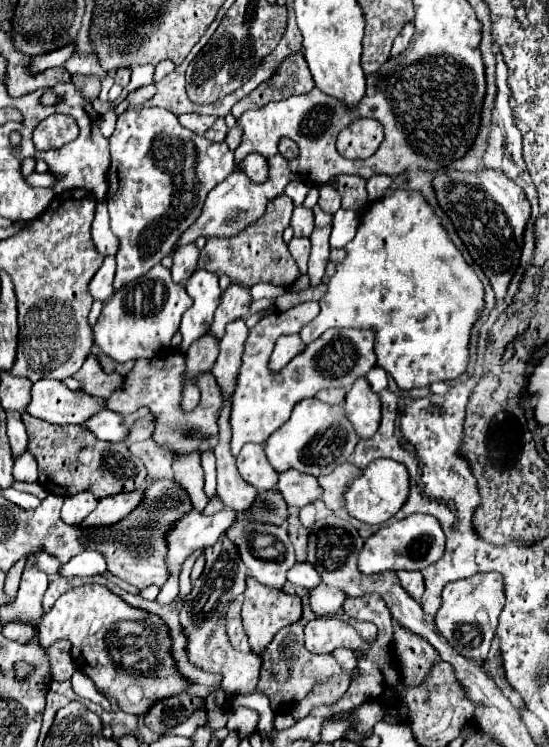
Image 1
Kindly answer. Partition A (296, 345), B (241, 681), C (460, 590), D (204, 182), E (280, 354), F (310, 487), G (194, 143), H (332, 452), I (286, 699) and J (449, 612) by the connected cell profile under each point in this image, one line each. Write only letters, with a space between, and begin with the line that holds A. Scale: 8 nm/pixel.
A E
B
C J
D G
F
H
I

